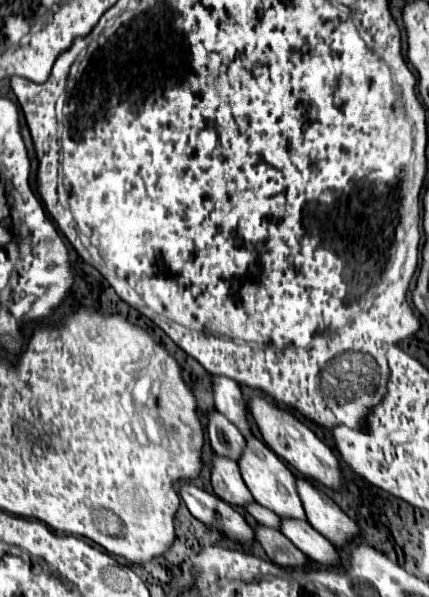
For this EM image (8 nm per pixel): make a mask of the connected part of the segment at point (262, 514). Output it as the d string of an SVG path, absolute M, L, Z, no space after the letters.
M253 501L253 503L247 503L245 509L255 517L257 523L265 523L265 525L269 525L269 527L279 529L279 515L273 513L271 509L267 509L267 507L263 507L263 505L255 503L255 501Z

